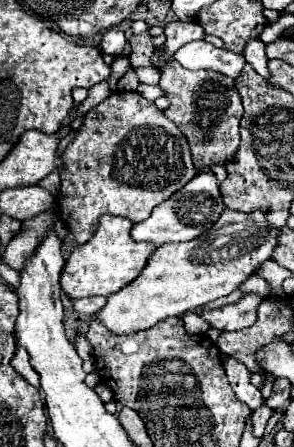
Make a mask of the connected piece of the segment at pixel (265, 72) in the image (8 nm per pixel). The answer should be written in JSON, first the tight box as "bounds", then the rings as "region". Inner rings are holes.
{"bounds":[243,39,269,78],"region":[[[260,39],[249,40],[244,48],[243,56],[255,71],[264,78],[269,78],[268,59],[265,53],[266,45]]]}

